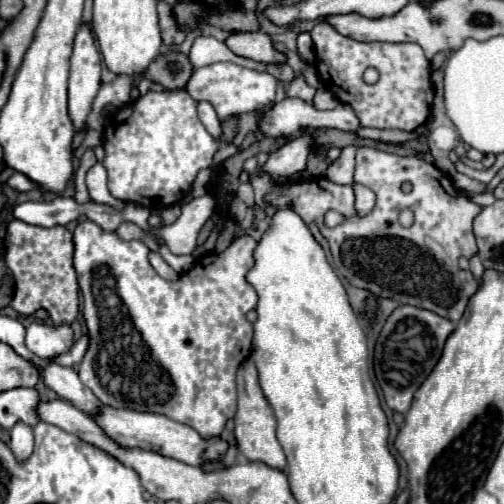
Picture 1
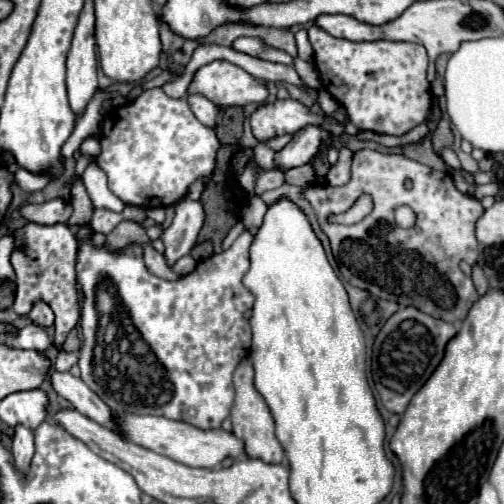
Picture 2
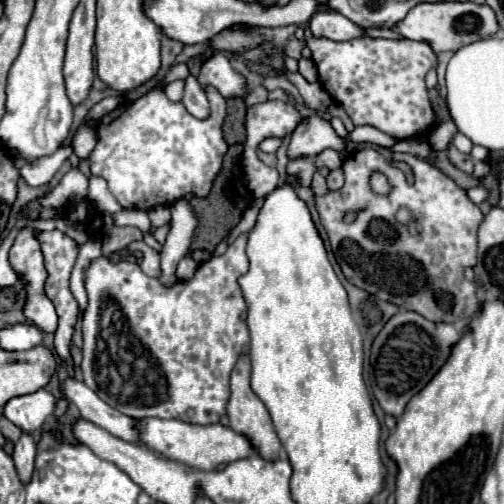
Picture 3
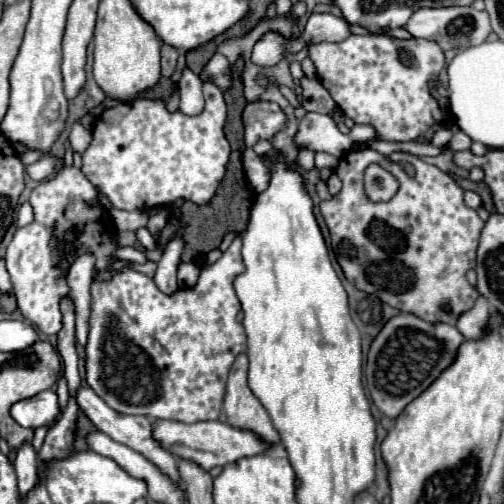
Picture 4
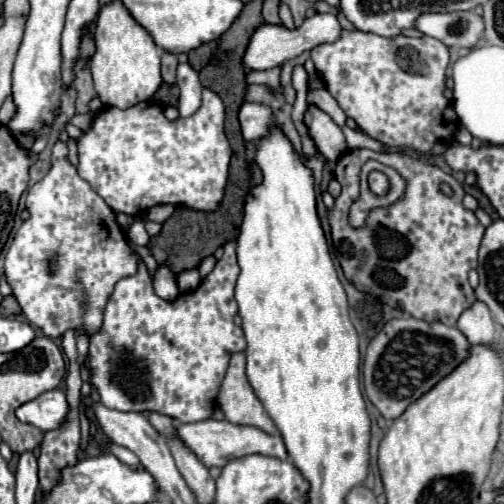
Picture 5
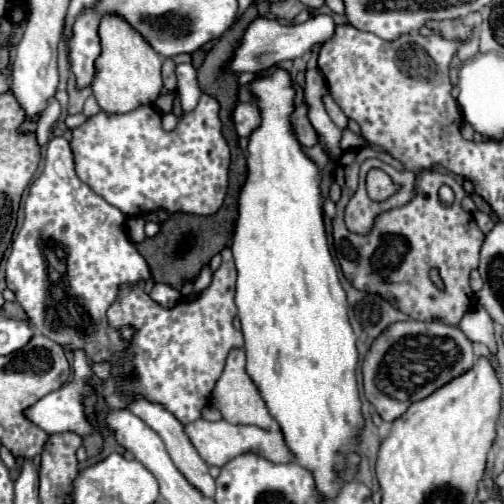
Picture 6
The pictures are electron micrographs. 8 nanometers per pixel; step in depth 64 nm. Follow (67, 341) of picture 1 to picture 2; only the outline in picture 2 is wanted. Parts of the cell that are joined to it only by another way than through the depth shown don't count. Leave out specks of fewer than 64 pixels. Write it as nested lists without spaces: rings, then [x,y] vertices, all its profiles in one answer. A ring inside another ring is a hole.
[[[28,324],[24,326],[18,336],[8,338],[8,344],[12,348],[24,348],[24,350],[36,350],[40,354],[46,354],[46,350],[52,346],[52,340],[48,336],[48,332],[38,326],[38,324]]]

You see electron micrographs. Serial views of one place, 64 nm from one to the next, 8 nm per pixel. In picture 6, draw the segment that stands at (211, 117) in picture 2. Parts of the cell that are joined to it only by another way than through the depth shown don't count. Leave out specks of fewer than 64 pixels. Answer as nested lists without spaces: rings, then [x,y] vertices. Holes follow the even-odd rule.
[[[178,64],[176,76],[178,76],[178,96],[182,102],[182,112],[188,114],[196,108],[202,94],[196,80],[196,70],[192,64]]]

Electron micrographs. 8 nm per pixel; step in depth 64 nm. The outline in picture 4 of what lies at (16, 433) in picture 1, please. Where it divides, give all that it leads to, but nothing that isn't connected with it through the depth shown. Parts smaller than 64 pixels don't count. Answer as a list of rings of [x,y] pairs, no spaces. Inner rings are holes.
[[[24,442],[18,450],[16,450],[16,460],[14,460],[14,468],[16,468],[16,476],[18,476],[18,488],[20,494],[30,492],[36,482],[38,482],[38,454],[34,452],[30,442]]]

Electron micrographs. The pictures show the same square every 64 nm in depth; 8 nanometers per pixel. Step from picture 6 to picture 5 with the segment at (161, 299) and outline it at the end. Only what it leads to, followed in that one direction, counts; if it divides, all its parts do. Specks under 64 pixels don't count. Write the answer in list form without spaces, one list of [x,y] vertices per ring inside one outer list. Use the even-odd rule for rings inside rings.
[[[162,264],[156,268],[154,272],[154,290],[160,298],[164,300],[174,300],[180,292],[178,292],[178,286],[176,286],[176,278],[172,276],[172,270],[168,268],[168,264]]]

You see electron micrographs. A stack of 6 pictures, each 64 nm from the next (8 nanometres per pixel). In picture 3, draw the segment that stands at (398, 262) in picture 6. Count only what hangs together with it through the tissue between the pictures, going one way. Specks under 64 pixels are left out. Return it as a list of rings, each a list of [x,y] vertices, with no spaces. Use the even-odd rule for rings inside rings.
[[[364,148],[354,156],[348,156],[344,166],[346,166],[344,186],[340,190],[328,190],[324,196],[314,198],[320,222],[330,236],[330,246],[336,256],[336,262],[342,268],[344,278],[350,284],[366,292],[372,292],[376,298],[392,302],[406,310],[414,310],[432,322],[448,322],[448,324],[468,322],[478,310],[478,298],[476,298],[476,284],[464,278],[464,268],[476,264],[476,248],[478,248],[476,232],[484,218],[480,208],[468,200],[466,192],[460,186],[456,186],[452,178],[444,176],[438,168],[412,154],[394,152],[392,160],[386,160],[374,148]],[[372,172],[382,172],[390,180],[388,194],[376,194],[372,188],[368,188],[368,178]],[[402,206],[410,208],[414,216],[414,220],[408,226],[398,224],[394,218],[396,210]],[[350,210],[360,210],[360,214],[356,222],[346,224],[342,222],[342,218]]]

